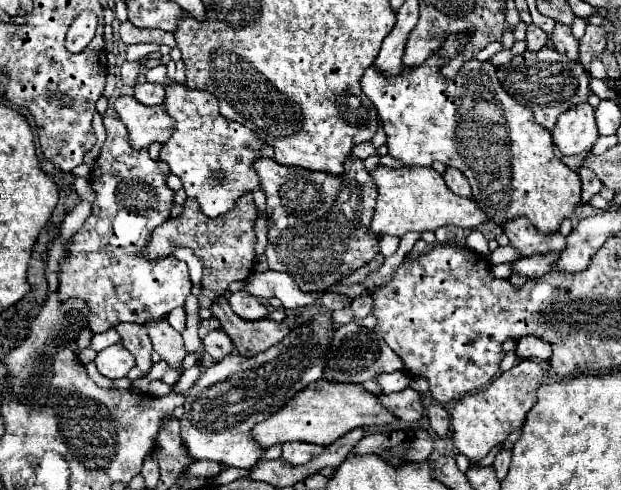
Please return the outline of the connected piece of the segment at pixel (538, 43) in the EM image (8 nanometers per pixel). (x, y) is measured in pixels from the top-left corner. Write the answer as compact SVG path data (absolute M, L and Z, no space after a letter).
M530 24L528 26L528 34L526 34L526 42L528 42L528 50L538 52L538 50L542 50L548 44L548 36L538 26Z

